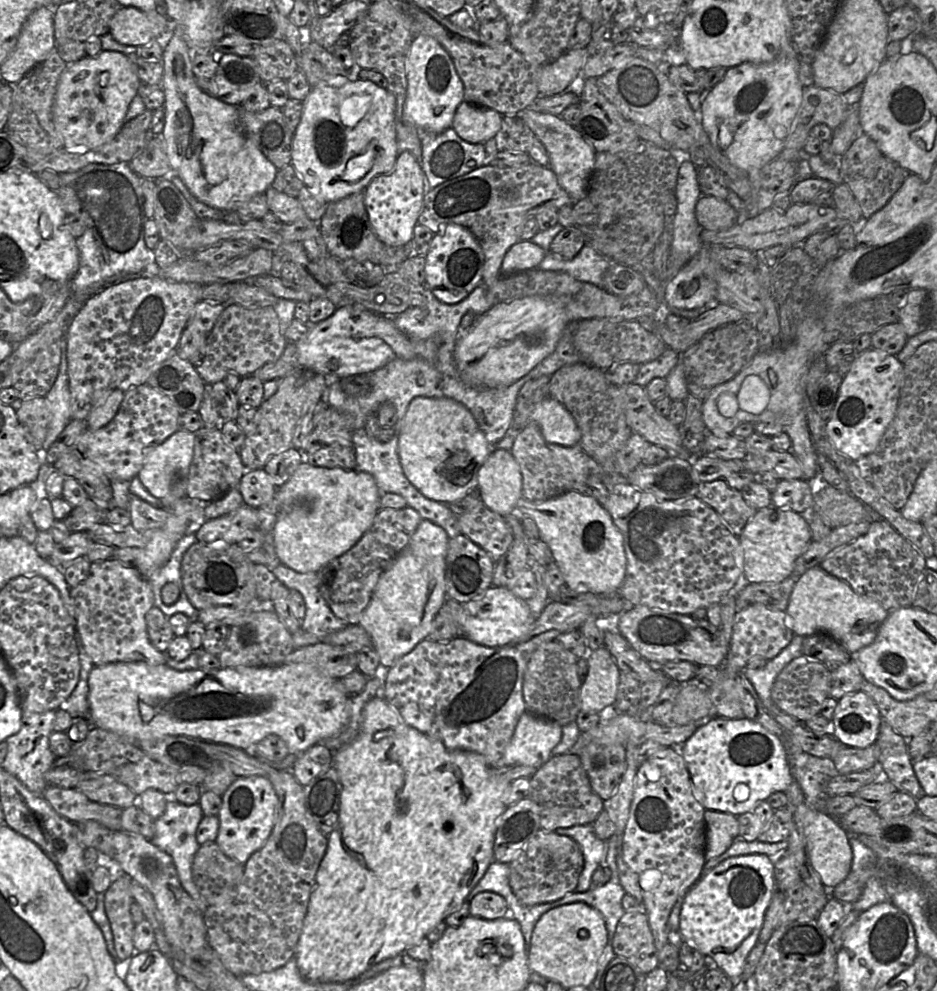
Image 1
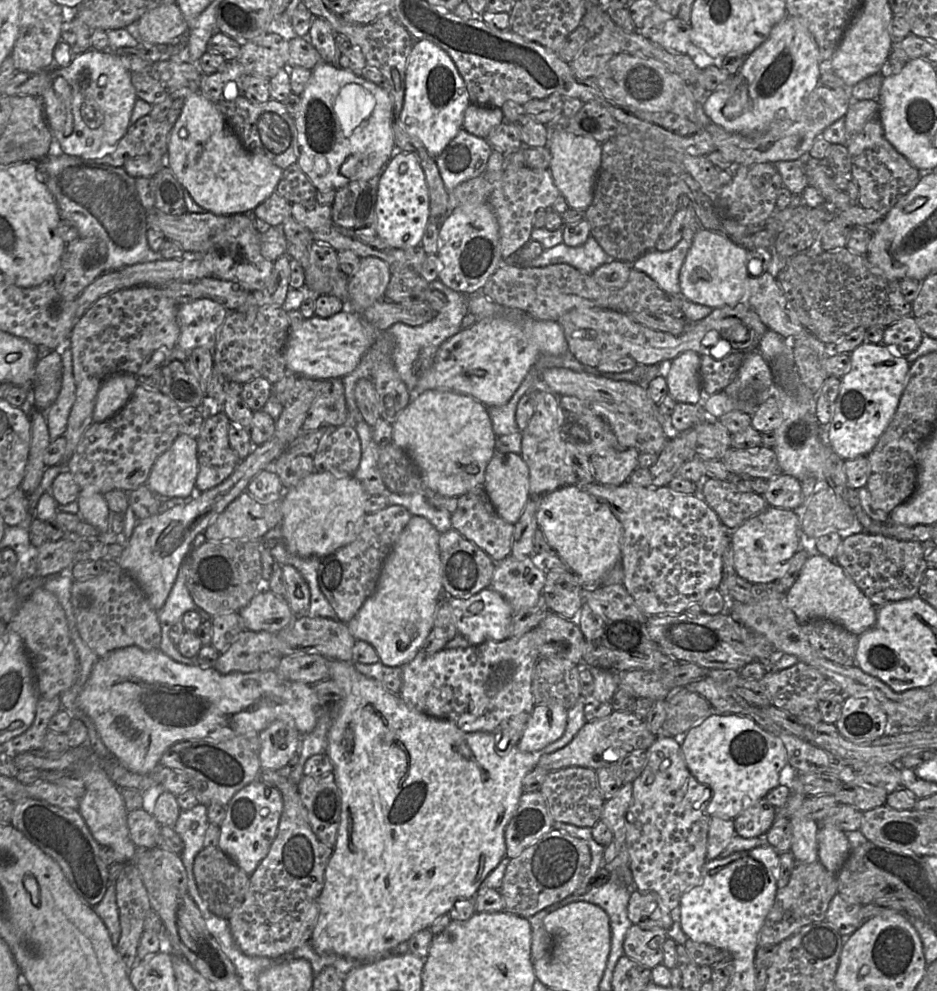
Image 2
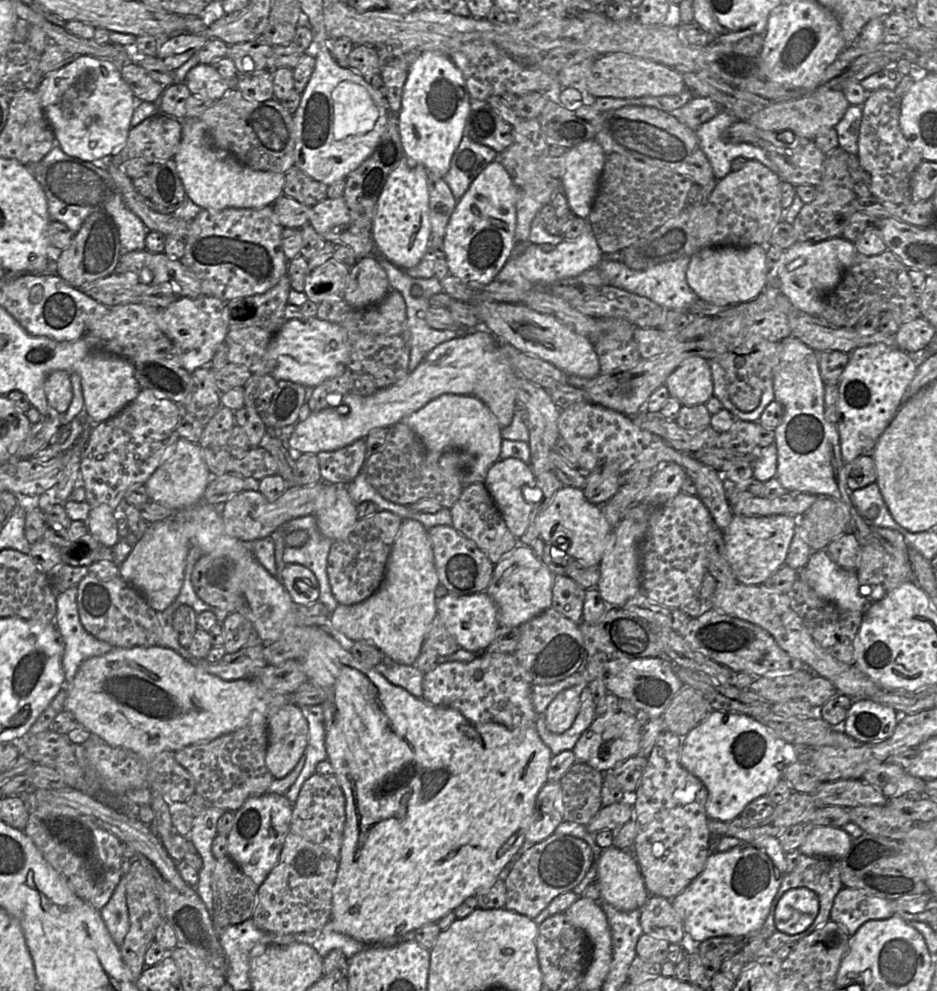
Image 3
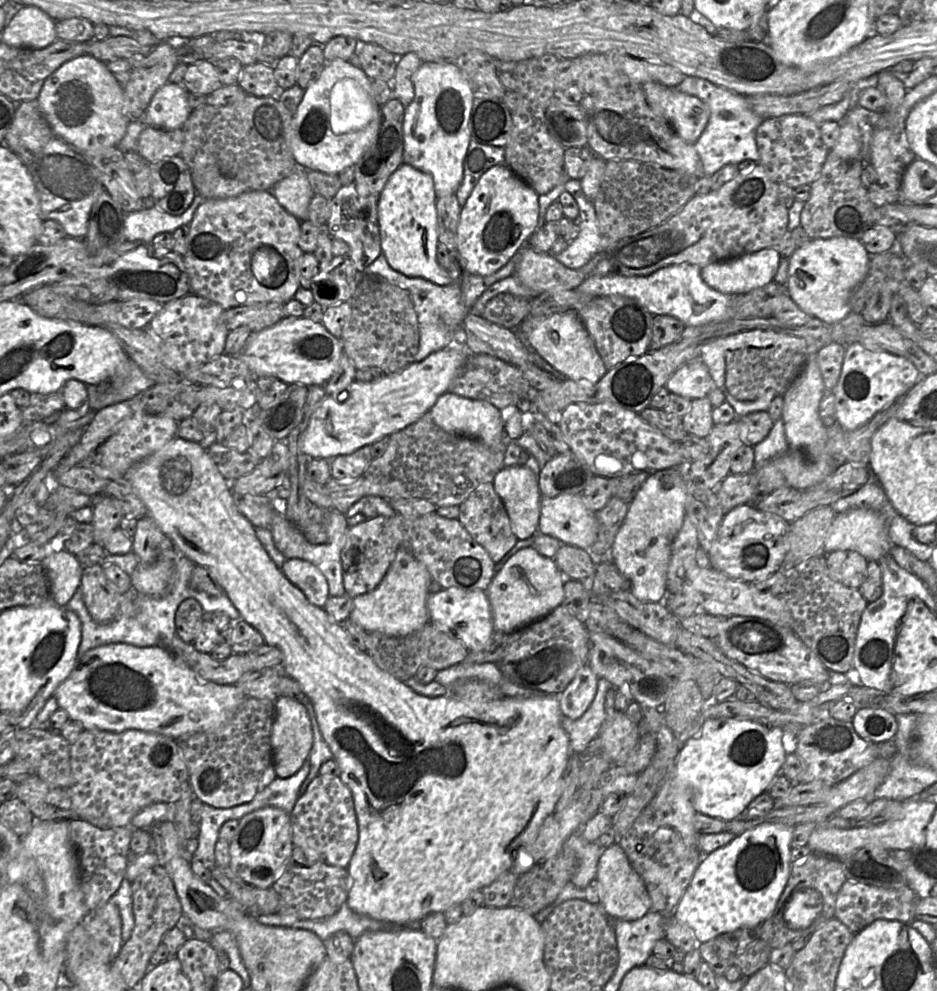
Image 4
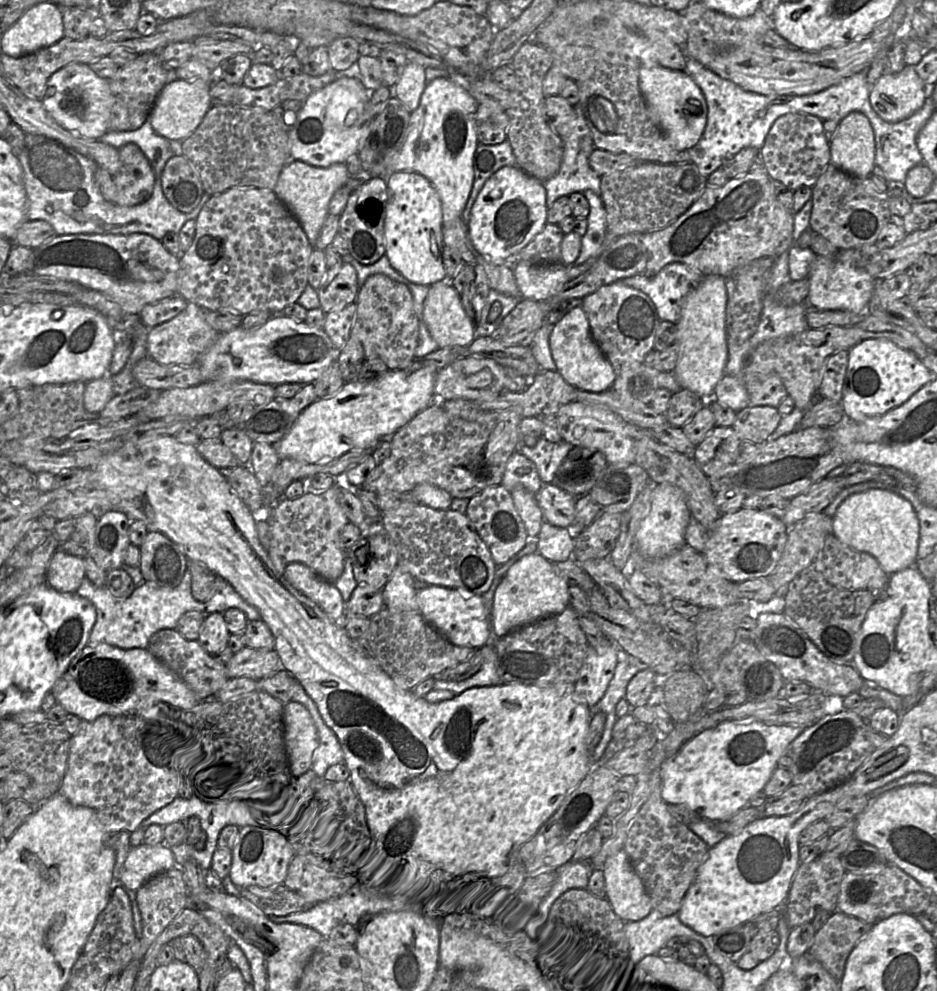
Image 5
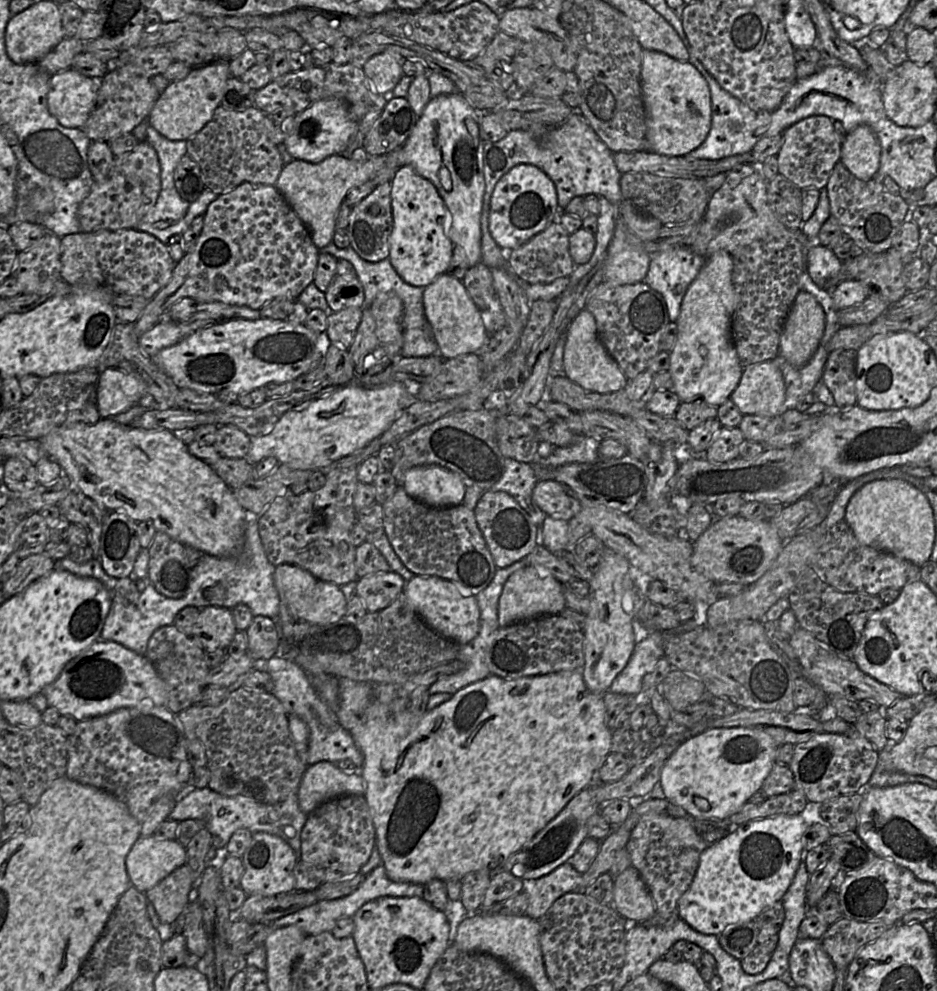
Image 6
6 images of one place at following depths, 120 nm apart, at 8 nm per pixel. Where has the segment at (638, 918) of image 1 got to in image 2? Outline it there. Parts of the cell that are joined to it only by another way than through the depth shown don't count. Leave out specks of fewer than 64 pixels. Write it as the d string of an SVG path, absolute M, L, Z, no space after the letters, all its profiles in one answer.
M633 924L624 938L624 955L650 969L662 964L666 932L662 928L644 930Z

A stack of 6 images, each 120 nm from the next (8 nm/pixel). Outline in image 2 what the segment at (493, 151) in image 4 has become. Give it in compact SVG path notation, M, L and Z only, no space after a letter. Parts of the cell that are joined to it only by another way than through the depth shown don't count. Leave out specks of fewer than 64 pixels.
M461 128L435 158L448 192L463 182L483 175L492 150L492 146L485 139Z

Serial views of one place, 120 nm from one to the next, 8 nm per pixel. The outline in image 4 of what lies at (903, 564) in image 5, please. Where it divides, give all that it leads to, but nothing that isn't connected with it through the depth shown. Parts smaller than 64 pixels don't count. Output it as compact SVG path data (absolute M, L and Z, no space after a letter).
M857 508L837 514L824 542L824 552L851 550L879 562L892 546L881 516L871 509Z

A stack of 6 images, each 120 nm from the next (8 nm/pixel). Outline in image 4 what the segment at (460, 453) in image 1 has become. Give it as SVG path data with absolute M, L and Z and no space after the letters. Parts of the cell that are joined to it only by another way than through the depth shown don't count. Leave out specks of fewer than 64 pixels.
M445 392L438 397L429 413L435 424L446 432L477 438L490 448L499 447L500 444L506 442L503 426L504 412L488 402L472 400L451 392Z

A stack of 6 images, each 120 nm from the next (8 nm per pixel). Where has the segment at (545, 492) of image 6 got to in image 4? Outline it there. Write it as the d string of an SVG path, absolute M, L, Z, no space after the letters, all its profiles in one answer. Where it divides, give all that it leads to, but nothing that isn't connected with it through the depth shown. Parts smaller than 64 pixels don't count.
M565 494L554 498L541 496L538 532L558 539L562 544L589 551L597 537L596 513L586 508L582 495Z

